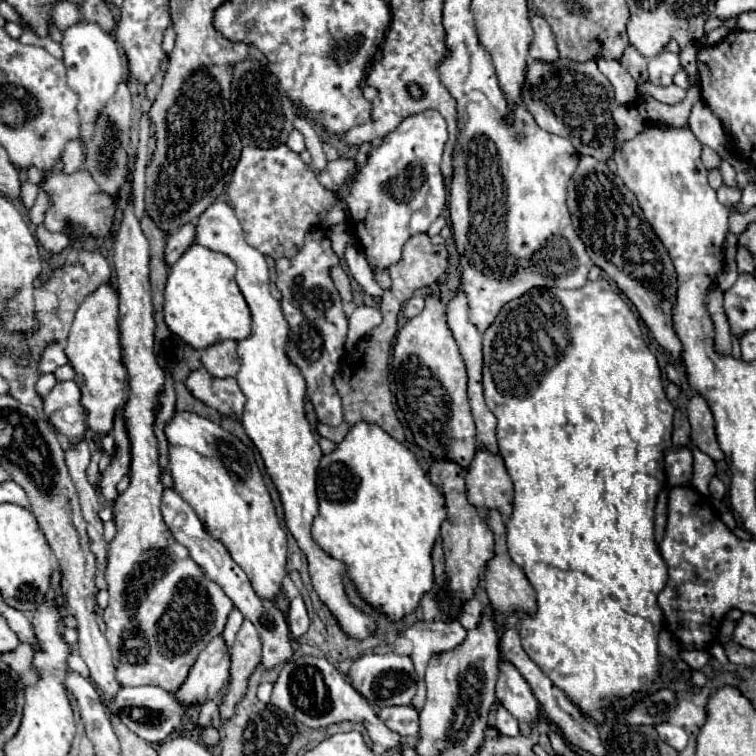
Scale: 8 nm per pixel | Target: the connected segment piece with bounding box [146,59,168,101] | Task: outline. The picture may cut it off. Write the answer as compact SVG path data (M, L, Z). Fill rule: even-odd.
M164 59L164 61L162 61L162 67L160 67L160 71L158 71L158 75L154 77L154 81L146 85L146 97L148 97L150 101L154 101L154 99L156 99L156 95L158 95L158 91L160 91L160 85L162 85L162 77L164 77L166 63L168 63L168 61Z

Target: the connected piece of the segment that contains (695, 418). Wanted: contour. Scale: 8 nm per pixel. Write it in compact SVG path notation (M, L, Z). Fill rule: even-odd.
M694 395L688 403L688 421L692 425L692 433L690 433L692 445L696 445L702 453L710 455L714 461L720 461L724 453L718 447L714 435L714 419L706 401L700 395Z

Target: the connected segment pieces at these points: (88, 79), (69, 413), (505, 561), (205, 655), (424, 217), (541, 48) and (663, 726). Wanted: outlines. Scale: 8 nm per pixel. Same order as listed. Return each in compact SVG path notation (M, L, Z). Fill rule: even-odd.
M80 21L64 31L62 39L62 49L64 49L64 65L68 69L68 85L76 89L80 95L78 103L78 113L80 113L80 125L82 125L82 141L88 139L94 131L92 123L100 109L106 105L106 101L116 93L116 87L120 81L124 81L126 67L122 65L116 41L110 33L106 33L98 23L90 21Z
M74 381L56 383L44 399L44 413L52 421L54 429L68 437L68 441L80 441L86 433L86 413L80 405L80 389Z
M488 509L486 511L486 517L488 517L488 525L494 533L494 557L486 563L486 569L484 569L484 575L482 575L482 581L484 581L484 589L488 593L488 599L490 603L504 611L504 613L512 613L512 609L516 609L518 615L524 615L528 611L532 611L532 587L528 585L528 579L524 577L522 569L510 559L508 555L508 547L506 547L506 527L504 527L504 521L502 521L502 515L498 509Z
M216 637L208 647L198 655L196 663L192 665L186 681L174 693L174 699L184 707L204 705L206 701L214 699L224 683L228 681L230 669L230 655L222 643L222 637Z
M422 111L410 117L404 117L402 123L388 133L378 147L374 147L368 155L368 161L358 167L352 175L350 189L342 195L348 205L350 217L348 221L356 225L356 241L364 249L366 261L372 269L388 269L392 263L398 263L402 245L416 233L427 232L432 221L442 213L446 205L446 187L440 173L440 157L446 145L446 121L436 111Z
M540 15L530 17L532 23L532 43L530 43L530 57L532 59L542 59L542 61L556 61L558 59L558 49L552 37L552 31L548 29L548 23Z
M660 723L656 727L656 731L658 731L658 737L664 743L672 745L676 751L684 751L684 747L688 743L688 735L686 735L686 731L682 727L676 727L676 725L670 725L670 723Z

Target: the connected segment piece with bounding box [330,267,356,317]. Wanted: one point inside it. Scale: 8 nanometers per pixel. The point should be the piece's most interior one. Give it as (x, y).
(338, 275)

